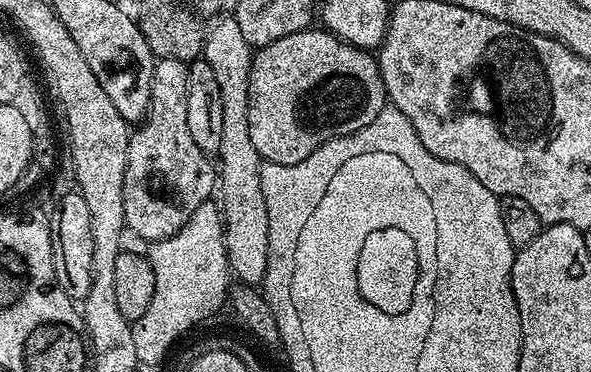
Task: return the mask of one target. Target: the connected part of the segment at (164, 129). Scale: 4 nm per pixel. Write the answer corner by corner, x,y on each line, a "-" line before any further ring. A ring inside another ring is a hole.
158,59
153,65
153,81
151,82
151,100
149,102
149,109
145,115
144,120
140,121
132,129
129,137
129,145
127,146
127,170
123,174
123,214
125,215
126,229
131,233
134,232
139,239
144,242
152,242
155,240
162,240
171,234
175,234
180,228
185,227
187,218
191,218
191,214
196,208
205,201
210,199
209,196
214,195
215,192
215,164
213,164
210,157
203,150
199,150
199,146
195,146
195,142
191,138
191,130
187,126
187,90
185,89
185,77
181,75
187,67
186,61
183,60
163,60

